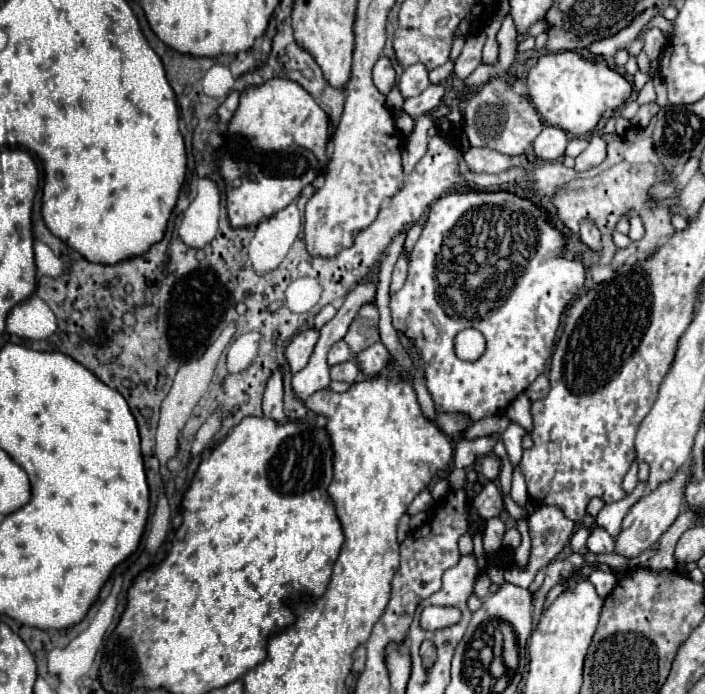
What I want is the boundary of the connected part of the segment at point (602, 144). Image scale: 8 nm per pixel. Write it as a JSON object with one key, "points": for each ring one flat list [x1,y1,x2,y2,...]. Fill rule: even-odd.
{"points":[[594,135,590,139,590,145,576,157,576,165,574,169,580,173,580,171,586,171,586,169,592,169,596,165,600,165,606,157,606,141,600,139,598,135]]}

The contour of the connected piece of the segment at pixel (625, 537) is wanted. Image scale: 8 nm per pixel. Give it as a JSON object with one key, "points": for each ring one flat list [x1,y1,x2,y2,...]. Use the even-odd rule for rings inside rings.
{"points":[[688,469,682,471,682,473,676,473,672,477,672,481,666,481,662,483,656,491,648,493,646,497,642,497,630,511,628,515,624,517,622,521,622,529,616,537,616,553,626,557,626,559,632,559,636,555,640,555,642,551,650,549,662,535,664,531,676,521,676,517,680,515,680,501,684,499,684,483,688,483]]}

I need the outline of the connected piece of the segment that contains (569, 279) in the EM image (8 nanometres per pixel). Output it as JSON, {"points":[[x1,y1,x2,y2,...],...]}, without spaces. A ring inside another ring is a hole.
{"points":[[452,191,432,205,424,231,412,249,408,279,404,287,390,297,390,309,394,327,404,331,420,349,426,387,438,413,466,413,472,421,496,415,544,373,562,313,586,281,582,263,564,259,562,247,564,235,548,223,546,213,528,199,520,199,508,191],[422,311,428,311,440,329,438,351,438,337,432,341,432,337,428,339,424,335],[468,327,478,329,486,339,486,351,476,361,462,361,454,353,456,333]]}

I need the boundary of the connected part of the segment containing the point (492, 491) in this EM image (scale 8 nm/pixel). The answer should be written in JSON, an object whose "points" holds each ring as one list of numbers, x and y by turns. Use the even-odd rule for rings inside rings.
{"points":[[492,481,488,485,484,485,484,489,474,497,472,505,474,505,479,517,485,520,497,517,504,511,502,493,496,487,496,483,492,483]]}

